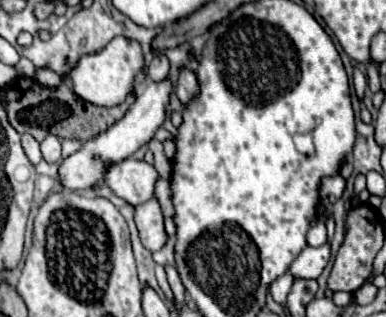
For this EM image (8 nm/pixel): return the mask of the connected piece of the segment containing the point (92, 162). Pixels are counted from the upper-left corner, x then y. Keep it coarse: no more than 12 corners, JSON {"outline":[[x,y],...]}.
{"outline":[[148,79],[110,129],[60,165],[64,187],[90,189],[166,117],[172,85]]}

